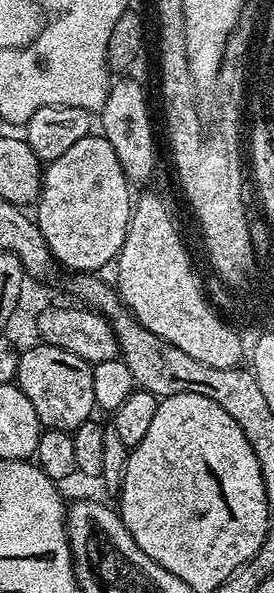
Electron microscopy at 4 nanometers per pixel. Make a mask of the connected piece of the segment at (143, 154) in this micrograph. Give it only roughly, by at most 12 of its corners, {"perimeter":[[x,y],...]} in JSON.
{"perimeter":[[144,87],[108,88],[98,127],[129,184],[156,171],[156,135]]}

